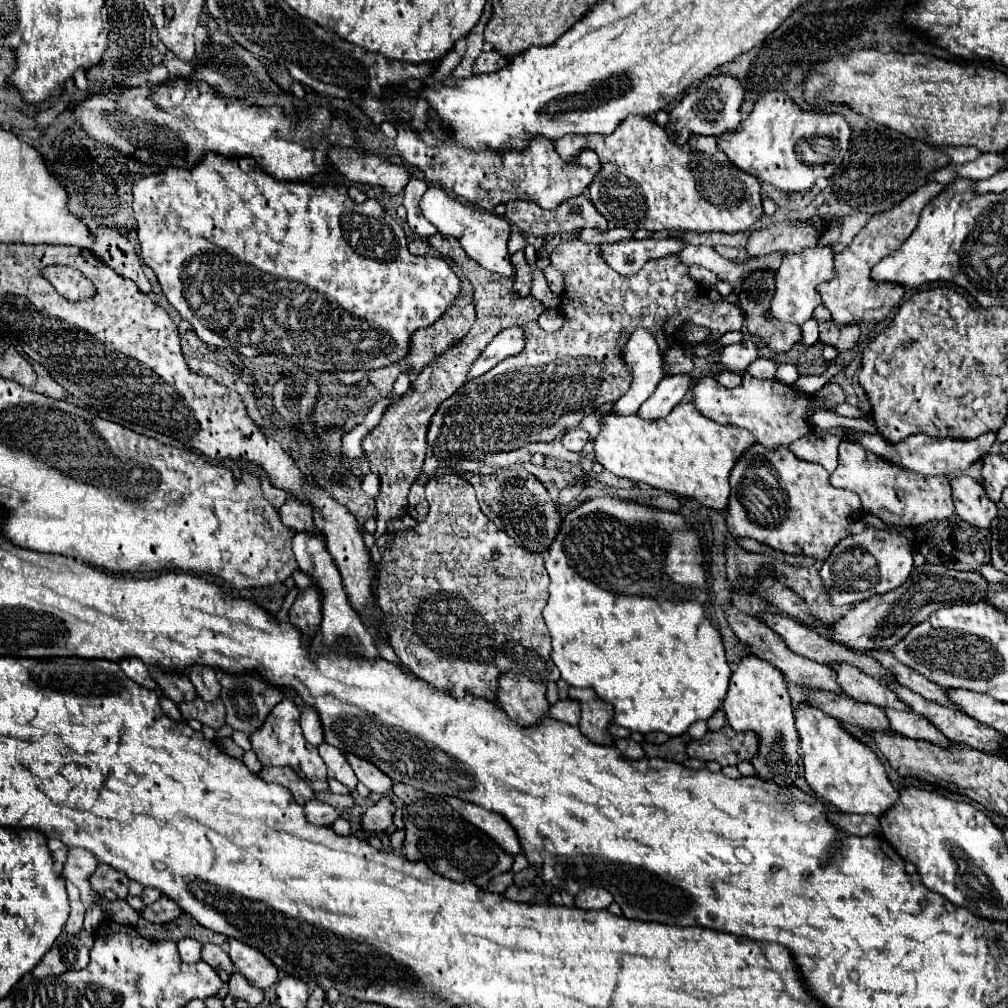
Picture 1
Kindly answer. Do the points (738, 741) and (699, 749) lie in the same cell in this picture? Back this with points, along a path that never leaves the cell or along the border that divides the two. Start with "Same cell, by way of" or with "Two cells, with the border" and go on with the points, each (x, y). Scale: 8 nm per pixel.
Same cell, by way of (717, 749)

